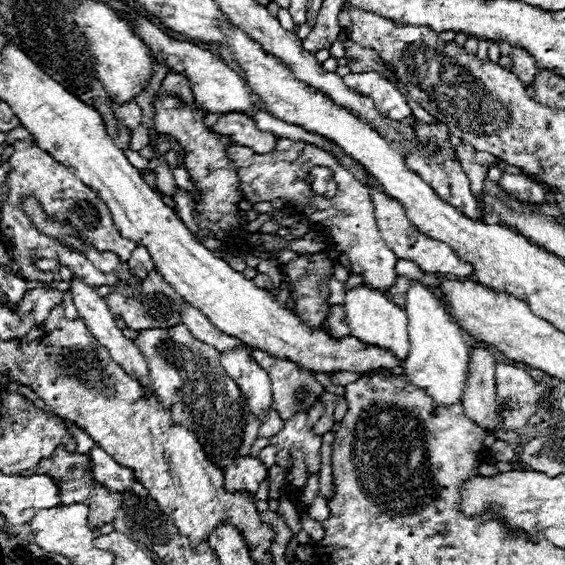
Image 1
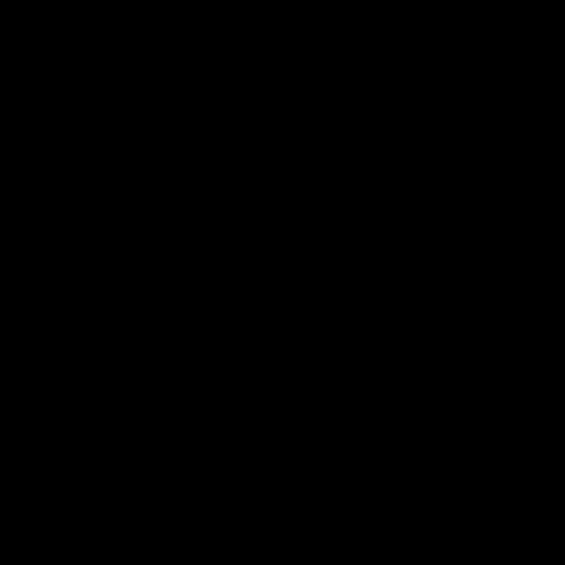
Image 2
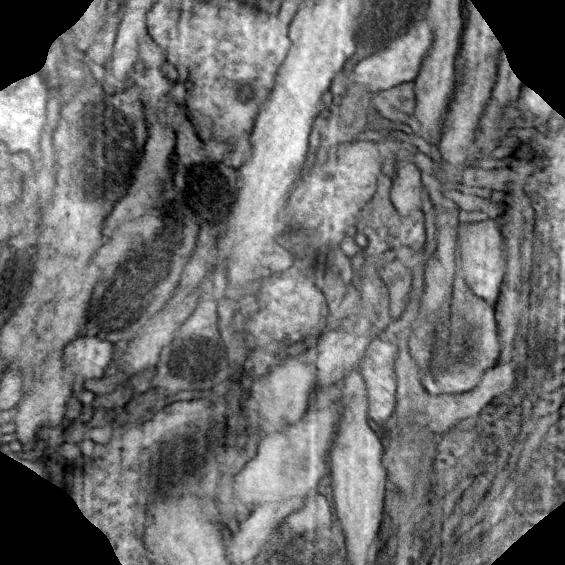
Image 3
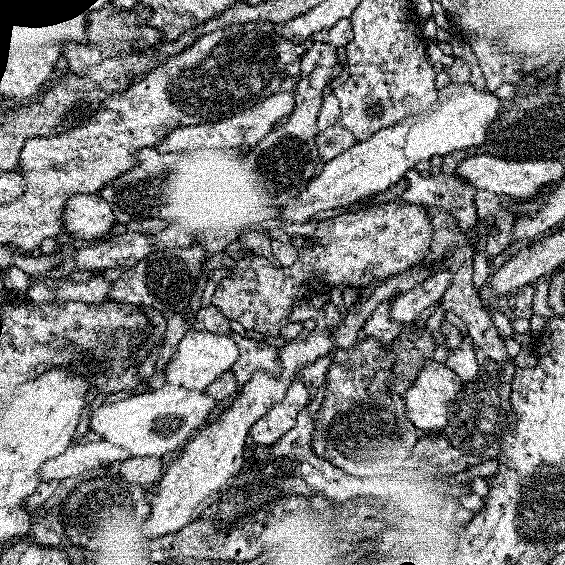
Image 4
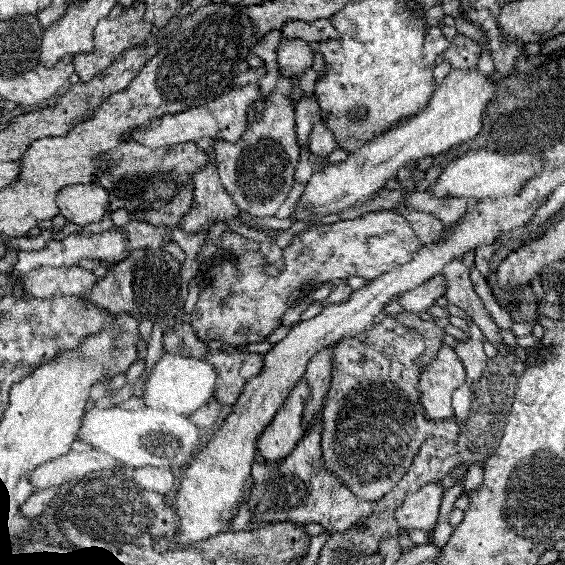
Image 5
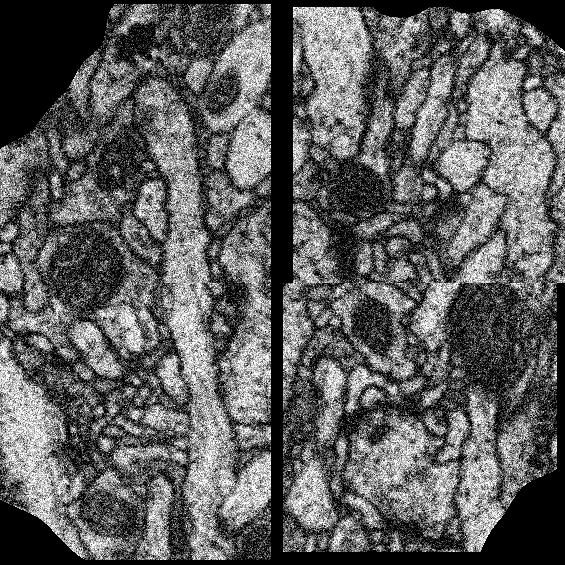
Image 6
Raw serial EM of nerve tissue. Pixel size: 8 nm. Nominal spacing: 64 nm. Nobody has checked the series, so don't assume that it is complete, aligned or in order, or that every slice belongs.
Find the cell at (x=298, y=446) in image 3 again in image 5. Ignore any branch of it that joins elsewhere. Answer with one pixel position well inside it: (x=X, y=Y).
(x=129, y=437)

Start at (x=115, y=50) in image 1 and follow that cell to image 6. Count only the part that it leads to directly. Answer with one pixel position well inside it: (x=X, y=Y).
(x=255, y=486)

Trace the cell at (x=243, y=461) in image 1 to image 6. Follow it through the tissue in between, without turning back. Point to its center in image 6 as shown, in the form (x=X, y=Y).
(x=461, y=162)

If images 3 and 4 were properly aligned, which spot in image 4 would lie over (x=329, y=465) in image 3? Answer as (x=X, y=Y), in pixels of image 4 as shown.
(x=188, y=445)

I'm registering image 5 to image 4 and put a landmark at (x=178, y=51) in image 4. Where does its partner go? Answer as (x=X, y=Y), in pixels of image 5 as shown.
(x=166, y=40)

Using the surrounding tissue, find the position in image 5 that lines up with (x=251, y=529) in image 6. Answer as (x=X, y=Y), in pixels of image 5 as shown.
(x=502, y=148)

